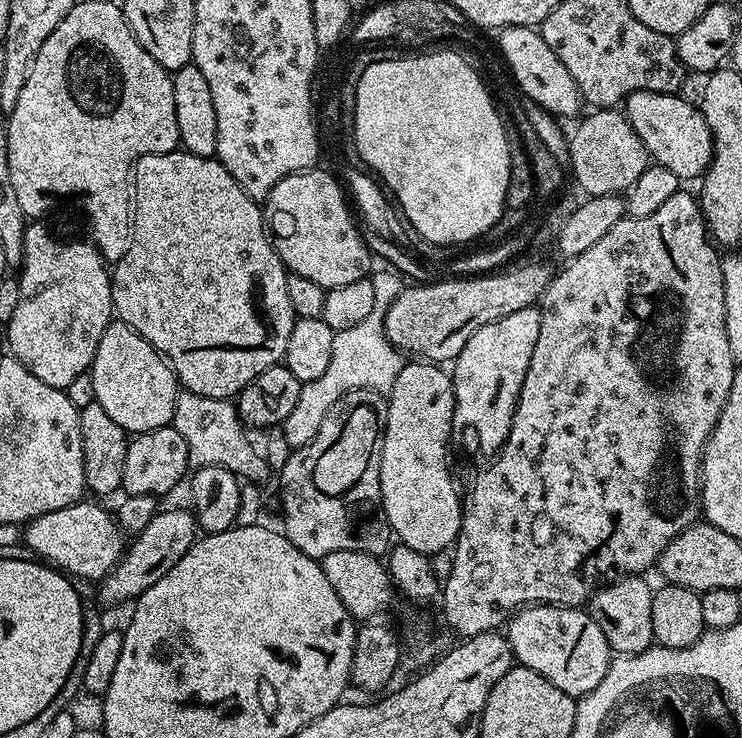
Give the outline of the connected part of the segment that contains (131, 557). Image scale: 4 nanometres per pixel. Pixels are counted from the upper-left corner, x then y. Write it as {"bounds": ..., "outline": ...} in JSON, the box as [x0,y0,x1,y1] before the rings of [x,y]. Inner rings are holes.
{"bounds":[99,507,196,604],"outline":[[[187,507],[184,508],[157,511],[156,516],[150,518],[146,530],[139,532],[125,547],[123,556],[112,567],[112,571],[99,581],[100,596],[106,603],[116,604],[119,600],[131,601],[133,598],[139,598],[143,592],[150,590],[150,586],[154,586],[154,582],[158,582],[158,578],[162,578],[162,574],[166,574],[166,570],[170,570],[170,566],[180,561],[182,554],[186,554],[186,550],[190,550],[192,544],[196,543],[196,517]]]}

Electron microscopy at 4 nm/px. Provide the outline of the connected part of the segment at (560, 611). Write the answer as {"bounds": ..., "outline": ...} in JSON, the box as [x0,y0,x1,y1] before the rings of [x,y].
{"bounds":[506,604,614,698],"outline":[[[529,604],[507,621],[506,635],[515,663],[519,667],[542,674],[546,682],[554,682],[554,686],[558,686],[562,694],[570,694],[574,698],[590,694],[590,690],[594,690],[594,686],[598,686],[598,682],[606,678],[606,670],[614,659],[612,647],[606,642],[606,634],[602,634],[602,626],[594,622],[591,612],[580,606],[563,608],[560,604]]]}

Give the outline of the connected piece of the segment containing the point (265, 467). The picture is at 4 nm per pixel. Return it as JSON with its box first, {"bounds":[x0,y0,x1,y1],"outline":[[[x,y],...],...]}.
{"bounds":[171,390,274,487],"outline":[[[187,390],[177,391],[171,427],[182,434],[187,446],[188,462],[193,469],[206,466],[230,469],[237,477],[256,487],[265,486],[271,476],[273,479],[274,470],[272,472],[267,460],[248,443],[248,436],[244,433],[246,426],[231,399],[206,398]]]}

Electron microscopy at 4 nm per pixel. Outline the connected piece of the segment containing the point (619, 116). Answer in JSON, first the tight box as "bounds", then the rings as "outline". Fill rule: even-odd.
{"bounds":[568,108,650,196],"outline":[[[601,108],[589,111],[589,116],[572,132],[572,145],[568,156],[572,159],[570,176],[588,196],[615,196],[627,193],[628,187],[646,170],[650,157],[642,138],[634,134],[628,117],[623,111]]]}

